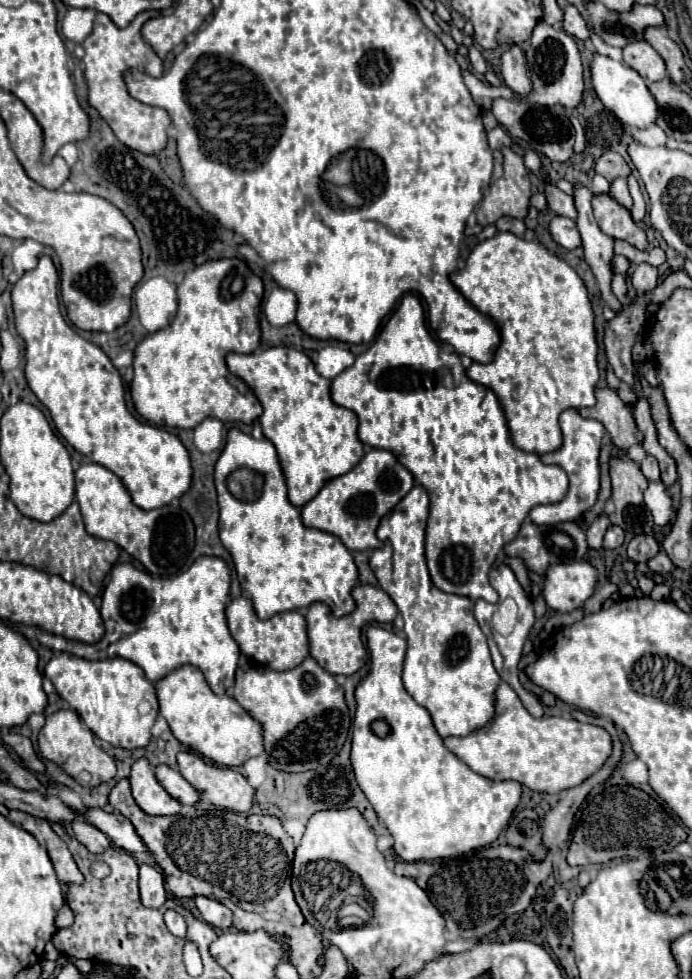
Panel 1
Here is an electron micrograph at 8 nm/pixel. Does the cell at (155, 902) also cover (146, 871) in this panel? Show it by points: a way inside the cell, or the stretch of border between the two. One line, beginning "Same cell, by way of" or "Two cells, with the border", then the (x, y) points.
Same cell, by way of (160, 892)

